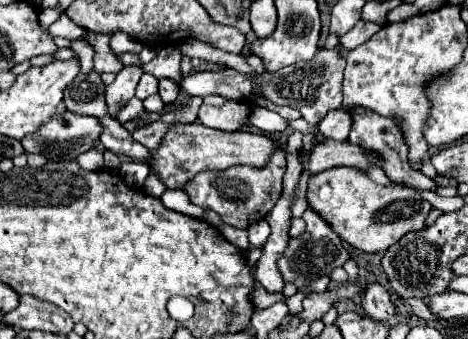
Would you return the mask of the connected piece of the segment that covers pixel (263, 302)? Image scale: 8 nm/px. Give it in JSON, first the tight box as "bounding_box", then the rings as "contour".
{"bounding_box":[252,282,286,310],"contour":[[[258,282],[252,292],[252,302],[256,310],[265,309],[278,301],[286,301],[284,293],[268,293]]]}

